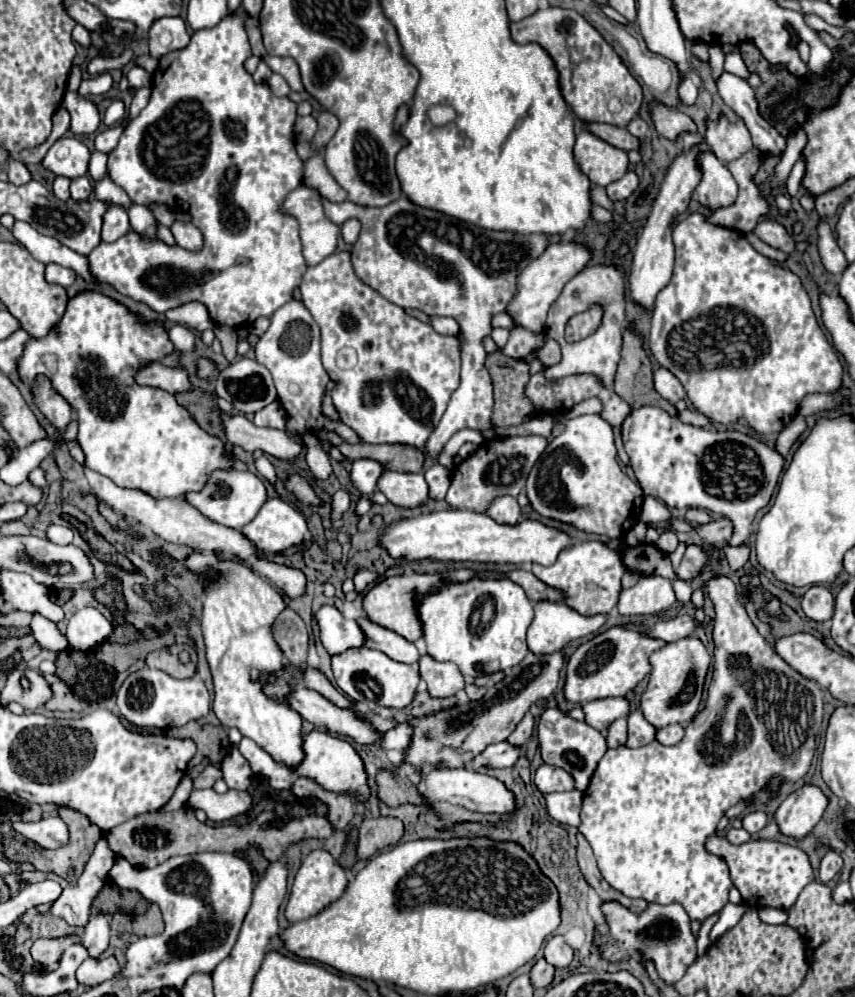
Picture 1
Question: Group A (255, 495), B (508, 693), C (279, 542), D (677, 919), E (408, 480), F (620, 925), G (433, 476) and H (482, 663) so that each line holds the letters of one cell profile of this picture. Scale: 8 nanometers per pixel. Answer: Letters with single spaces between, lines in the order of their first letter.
A
B
C
D F
E
G
H

